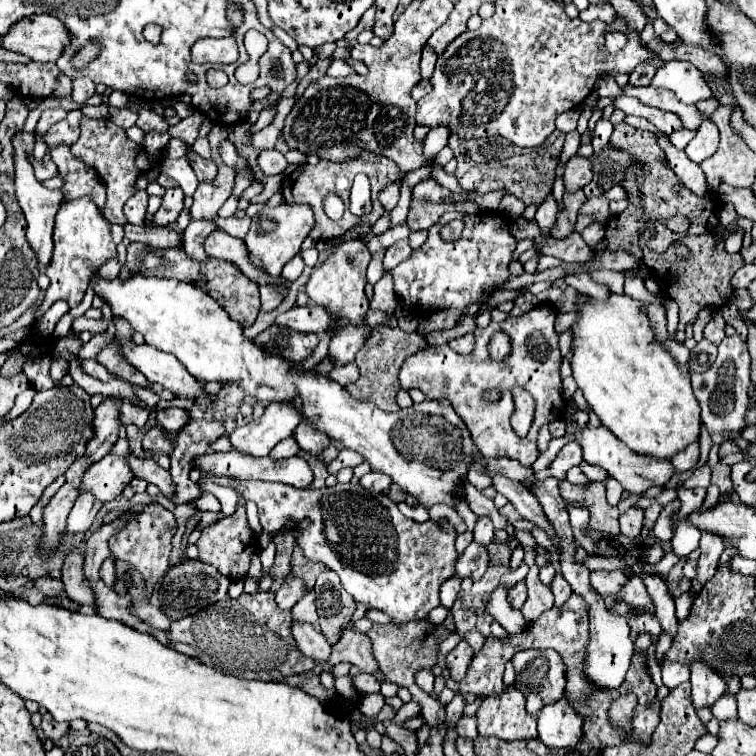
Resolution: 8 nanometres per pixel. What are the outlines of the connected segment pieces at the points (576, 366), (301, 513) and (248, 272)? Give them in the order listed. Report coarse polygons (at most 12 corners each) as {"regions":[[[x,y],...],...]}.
{"regions":[[[579,300],[573,378],[631,450],[699,440],[689,368],[643,304]],[[243,480],[275,534],[393,624],[427,618],[457,532],[359,484]],[[215,228],[205,252],[235,264],[259,286],[287,294],[289,280],[251,264],[245,242]]]}

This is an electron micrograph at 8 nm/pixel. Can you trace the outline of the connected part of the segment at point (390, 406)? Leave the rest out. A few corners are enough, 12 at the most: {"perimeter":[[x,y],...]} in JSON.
{"perimeter":[[375,326],[355,356],[361,378],[345,388],[397,412],[399,370],[429,344]]}

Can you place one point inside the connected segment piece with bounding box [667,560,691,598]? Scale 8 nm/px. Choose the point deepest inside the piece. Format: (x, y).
(677, 584)

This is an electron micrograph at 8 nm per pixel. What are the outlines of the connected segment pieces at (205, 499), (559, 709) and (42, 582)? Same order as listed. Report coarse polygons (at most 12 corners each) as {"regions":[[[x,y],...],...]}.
{"regions":[[[201,492],[191,504],[201,510],[221,510],[219,500]],[[567,700],[539,714],[539,740],[571,748],[583,738],[583,720]],[[43,576],[35,588],[45,596],[65,596],[61,580]]]}

